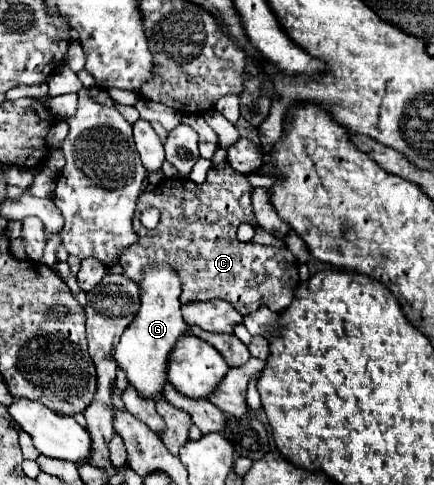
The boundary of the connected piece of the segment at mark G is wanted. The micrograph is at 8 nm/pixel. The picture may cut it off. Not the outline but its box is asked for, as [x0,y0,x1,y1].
[116,263,186,399]

